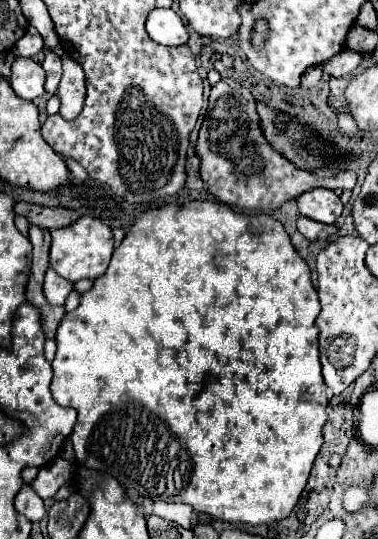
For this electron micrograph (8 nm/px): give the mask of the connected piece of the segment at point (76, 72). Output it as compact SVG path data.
M68 54L62 56L62 80L58 84L58 98L60 98L60 114L64 118L76 118L82 112L84 96L86 96L86 76L82 66L72 60Z

